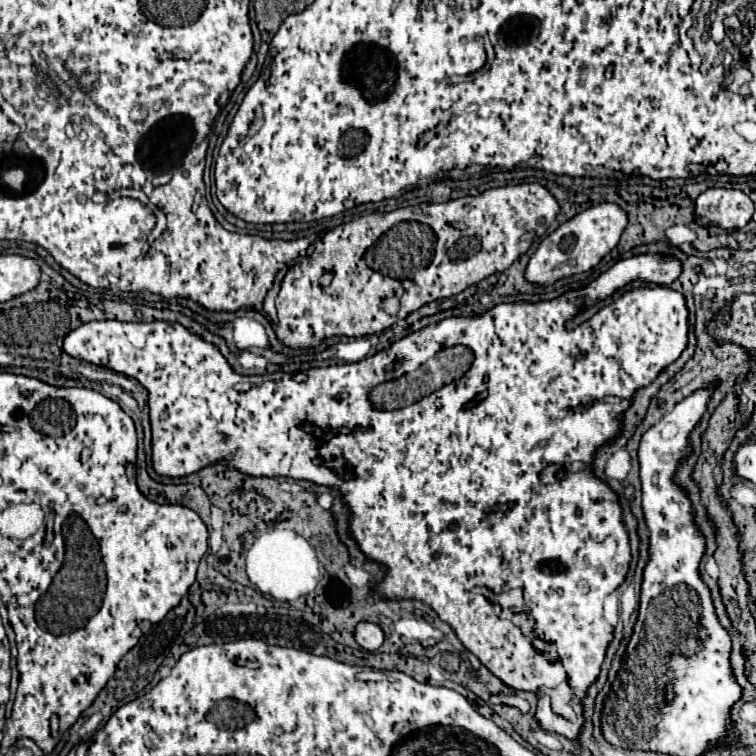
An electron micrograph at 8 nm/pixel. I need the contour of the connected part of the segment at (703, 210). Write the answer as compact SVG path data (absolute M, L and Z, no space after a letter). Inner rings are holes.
M714 188L706 190L696 198L694 222L702 228L716 226L724 232L742 230L754 214L752 200L740 192L730 188Z

